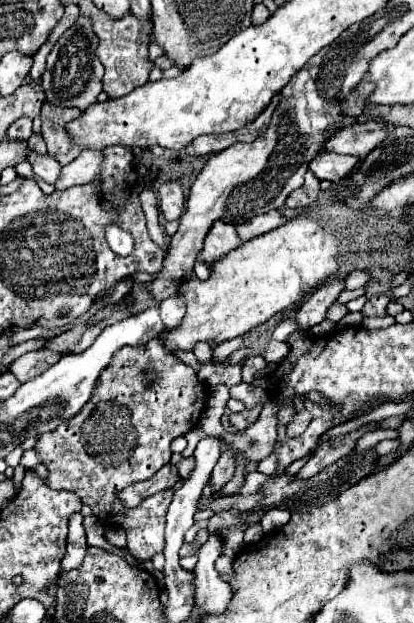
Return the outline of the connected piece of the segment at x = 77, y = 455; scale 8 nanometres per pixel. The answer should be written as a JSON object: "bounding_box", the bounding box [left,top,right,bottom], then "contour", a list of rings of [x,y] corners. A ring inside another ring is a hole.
{"bounding_box":[35,338,207,560],"contour":[[[153,338],[143,346],[123,346],[113,354],[111,362],[101,370],[97,384],[93,388],[93,396],[81,408],[81,412],[61,422],[57,430],[37,436],[35,452],[41,464],[45,464],[49,470],[45,484],[53,490],[75,492],[81,498],[81,502],[87,504],[101,522],[121,526],[125,530],[129,542],[127,548],[133,558],[151,560],[157,552],[163,552],[165,548],[163,530],[165,530],[167,508],[125,508],[121,506],[121,502],[117,502],[113,488],[147,480],[161,466],[165,466],[171,458],[169,450],[171,440],[183,436],[199,422],[199,416],[205,408],[205,398],[207,398],[205,388],[197,380],[195,372],[189,366],[185,366],[177,356],[167,352],[159,338]],[[147,374],[157,374],[151,386],[145,386],[143,382]]]}

